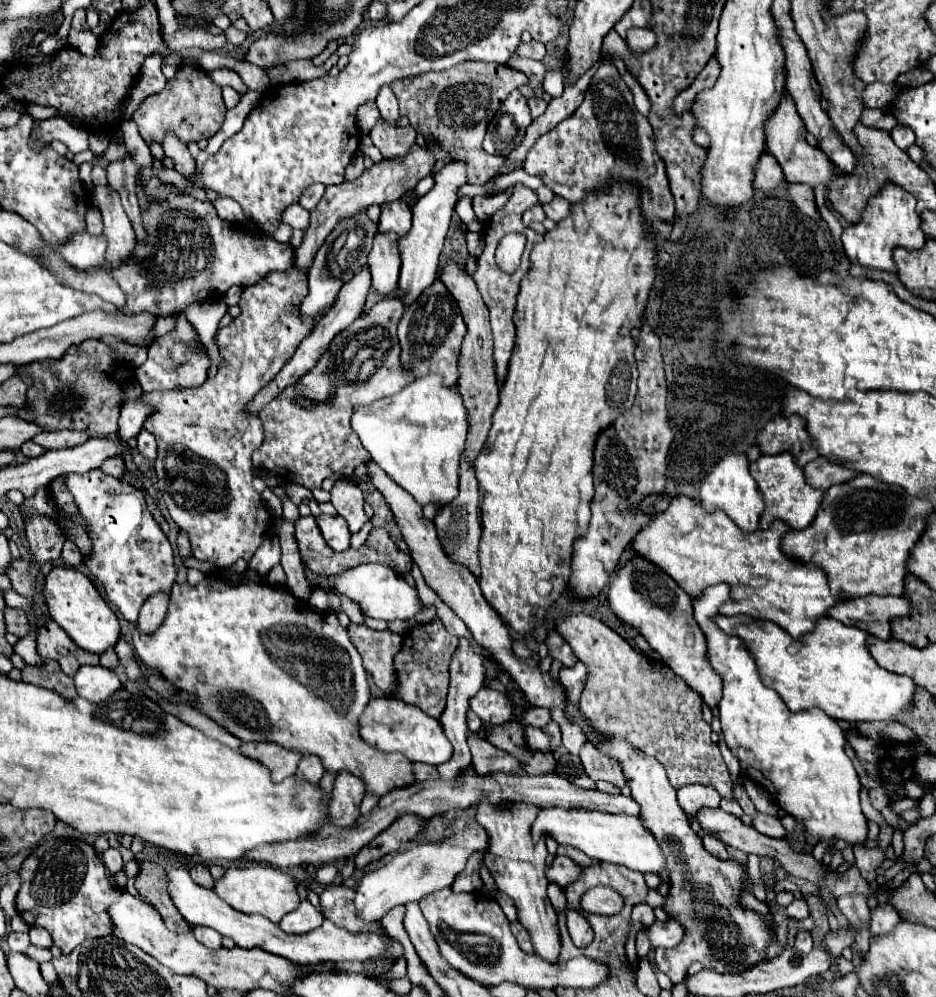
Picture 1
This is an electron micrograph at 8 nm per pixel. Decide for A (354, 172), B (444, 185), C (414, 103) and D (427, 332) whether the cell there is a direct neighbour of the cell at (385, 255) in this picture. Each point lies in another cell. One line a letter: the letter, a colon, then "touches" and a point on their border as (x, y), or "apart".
A: apart
B: touches (400, 265)
C: apart
D: apart

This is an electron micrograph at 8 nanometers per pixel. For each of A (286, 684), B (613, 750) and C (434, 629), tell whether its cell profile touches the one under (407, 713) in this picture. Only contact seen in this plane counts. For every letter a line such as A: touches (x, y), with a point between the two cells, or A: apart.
A: touches (372, 745)
B: apart
C: touches (413, 705)

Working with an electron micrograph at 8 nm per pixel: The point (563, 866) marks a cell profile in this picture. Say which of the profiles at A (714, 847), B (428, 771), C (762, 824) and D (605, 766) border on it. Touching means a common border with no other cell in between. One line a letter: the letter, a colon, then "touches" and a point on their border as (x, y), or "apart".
A: apart
B: apart
C: apart
D: apart

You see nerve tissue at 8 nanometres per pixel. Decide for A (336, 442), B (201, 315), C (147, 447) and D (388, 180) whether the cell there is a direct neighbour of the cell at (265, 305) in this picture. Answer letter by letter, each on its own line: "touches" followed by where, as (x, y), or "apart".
A: touches (260, 445)
B: touches (218, 349)
C: touches (156, 442)
D: touches (300, 268)

